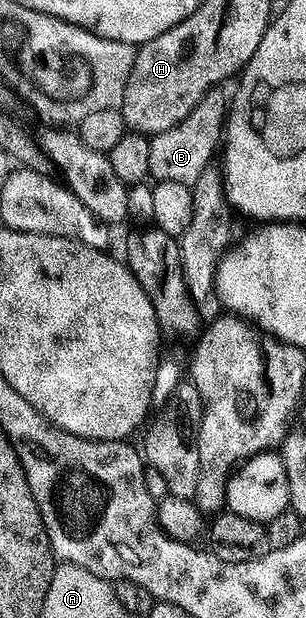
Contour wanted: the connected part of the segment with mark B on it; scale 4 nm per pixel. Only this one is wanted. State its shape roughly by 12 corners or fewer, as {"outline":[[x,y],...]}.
{"outline":[[222,85],[151,138],[149,175],[192,187],[220,147]]}

